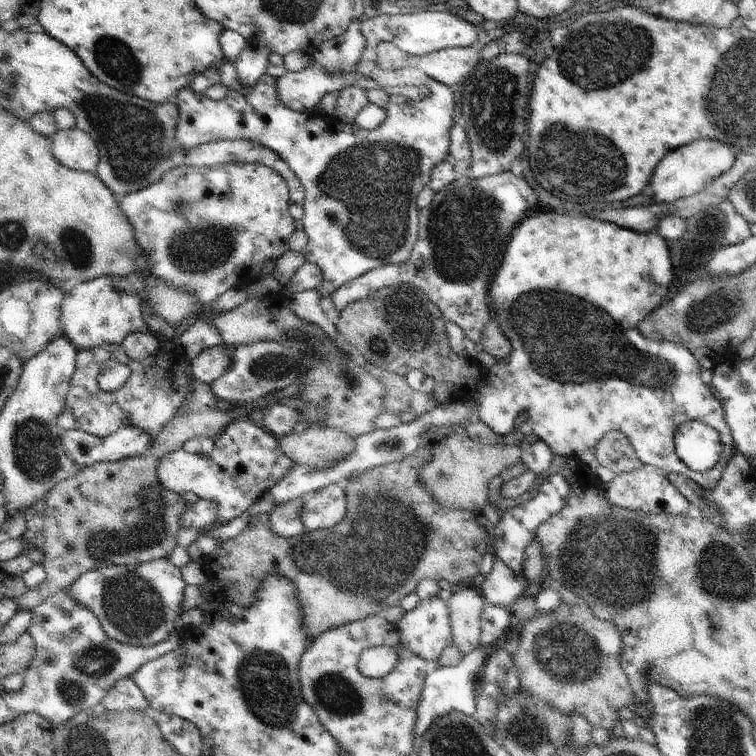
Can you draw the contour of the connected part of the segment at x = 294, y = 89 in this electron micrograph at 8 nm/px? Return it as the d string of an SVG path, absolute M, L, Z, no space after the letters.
M318 63L306 70L291 73L287 71L276 85L277 97L285 107L301 113L312 113L326 92L359 86L362 90L381 89L370 77L363 77L352 69L349 73L328 74Z

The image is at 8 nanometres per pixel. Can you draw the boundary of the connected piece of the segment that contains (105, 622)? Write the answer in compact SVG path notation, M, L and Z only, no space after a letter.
M162 557L128 567L112 566L89 570L81 574L66 590L74 602L90 609L98 617L104 632L112 640L131 647L149 647L162 642L175 631L179 632L177 620L183 613L182 603L186 585L181 569L168 557Z

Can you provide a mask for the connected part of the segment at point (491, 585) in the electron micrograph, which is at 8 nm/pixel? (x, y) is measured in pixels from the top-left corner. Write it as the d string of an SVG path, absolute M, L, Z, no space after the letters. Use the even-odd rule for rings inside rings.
M496 556L490 574L487 577L477 579L474 585L476 585L486 602L501 607L511 607L515 600L524 592L528 584L529 580L524 574L524 568L522 573L516 574L500 557Z

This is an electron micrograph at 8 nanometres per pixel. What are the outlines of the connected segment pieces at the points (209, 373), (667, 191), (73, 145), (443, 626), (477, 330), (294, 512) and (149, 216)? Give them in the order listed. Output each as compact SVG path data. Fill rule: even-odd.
M222 343L204 349L191 363L194 378L211 385L232 366L234 351L238 348Z
M718 139L695 140L667 152L656 167L650 182L654 190L655 202L670 204L691 197L728 172L739 154L732 145Z
M76 126L56 131L53 140L53 155L64 166L72 170L86 171L94 174L99 163L99 150L94 139Z
M440 597L421 600L414 609L404 614L397 622L399 637L401 638L399 645L415 652L432 666L436 666L436 661L442 651L453 645L450 611L449 602Z
M504 171L481 179L471 179L469 176L457 178L435 193L432 202L419 212L418 240L406 263L384 265L365 272L353 281L344 283L328 298L332 299L335 309L341 313L349 304L368 298L377 290L400 283L415 284L442 311L447 321L458 324L475 344L481 342L482 333L492 320L486 297L489 294L490 284L499 271L500 262L498 260L512 238L512 230L520 224L520 220L528 216L528 210L532 210L538 203L536 192L528 186L523 175L515 176L511 171Z
M305 499L288 501L274 507L270 515L270 528L281 537L297 537L306 532L302 520Z
M226 163L218 166L198 168L197 166L186 166L184 164L168 171L160 181L151 187L146 187L137 193L126 195L119 207L124 216L128 218L132 225L135 244L141 247L141 252L147 257L147 270L152 277L164 281L171 287L183 287L183 289L197 297L197 300L210 306L218 297L221 297L227 290L240 289L246 287L250 282L257 280L263 272L265 265L280 258L289 248L289 238L294 228L294 218L289 211L290 191L287 182L269 166L258 163Z

